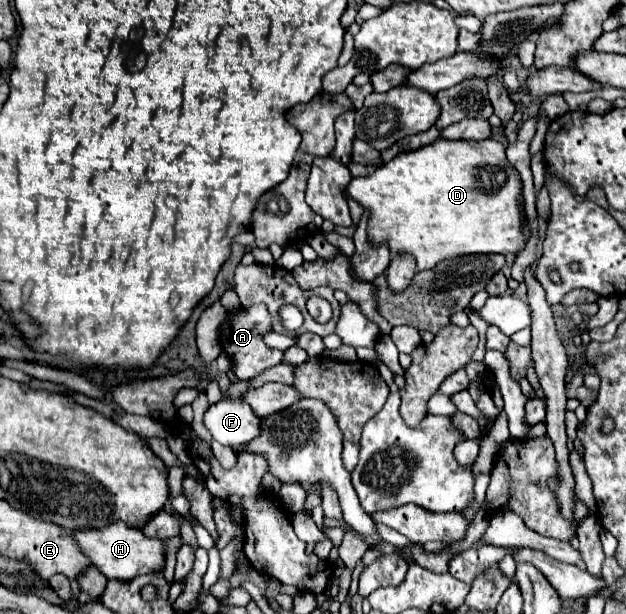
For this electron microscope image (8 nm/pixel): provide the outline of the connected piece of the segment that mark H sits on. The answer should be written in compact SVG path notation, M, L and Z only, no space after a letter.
M115 522L105 526L103 530L79 530L73 534L81 550L91 558L95 568L103 572L107 578L115 580L133 580L143 574L151 572L161 572L167 562L167 544L159 538L149 538L145 536L139 528L129 528L123 522Z

